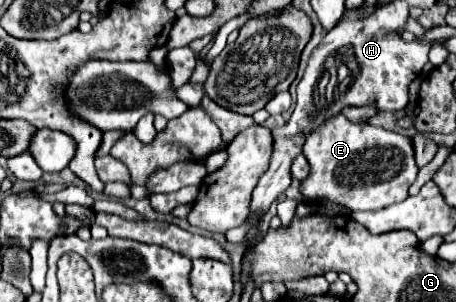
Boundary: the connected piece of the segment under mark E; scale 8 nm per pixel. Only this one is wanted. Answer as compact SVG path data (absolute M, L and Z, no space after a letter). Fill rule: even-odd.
M331 117L327 125L307 135L303 153L311 165L309 177L301 183L307 201L329 199L351 211L377 211L405 201L419 173L411 137L373 125L351 125L343 117Z

